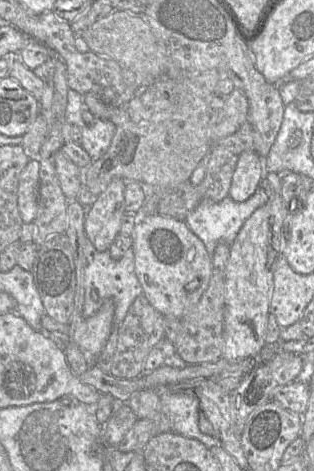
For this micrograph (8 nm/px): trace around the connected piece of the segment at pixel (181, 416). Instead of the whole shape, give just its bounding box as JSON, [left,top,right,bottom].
[158,387,221,449]

